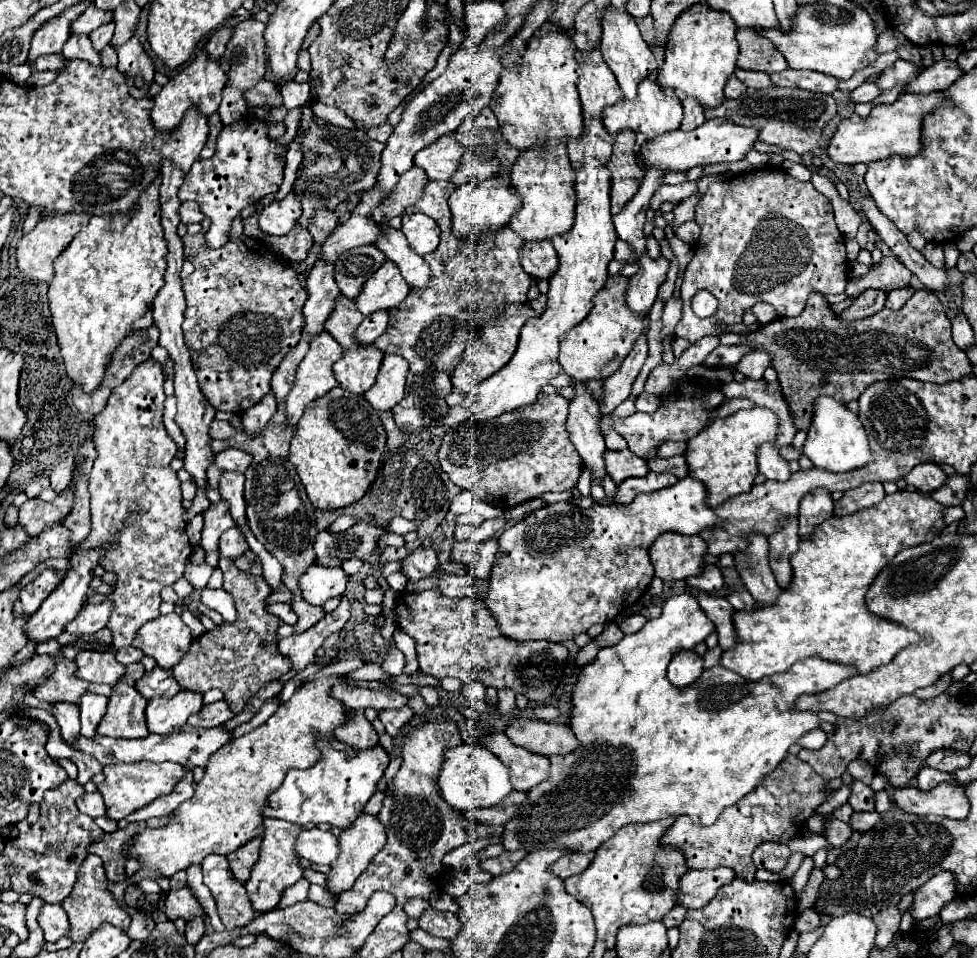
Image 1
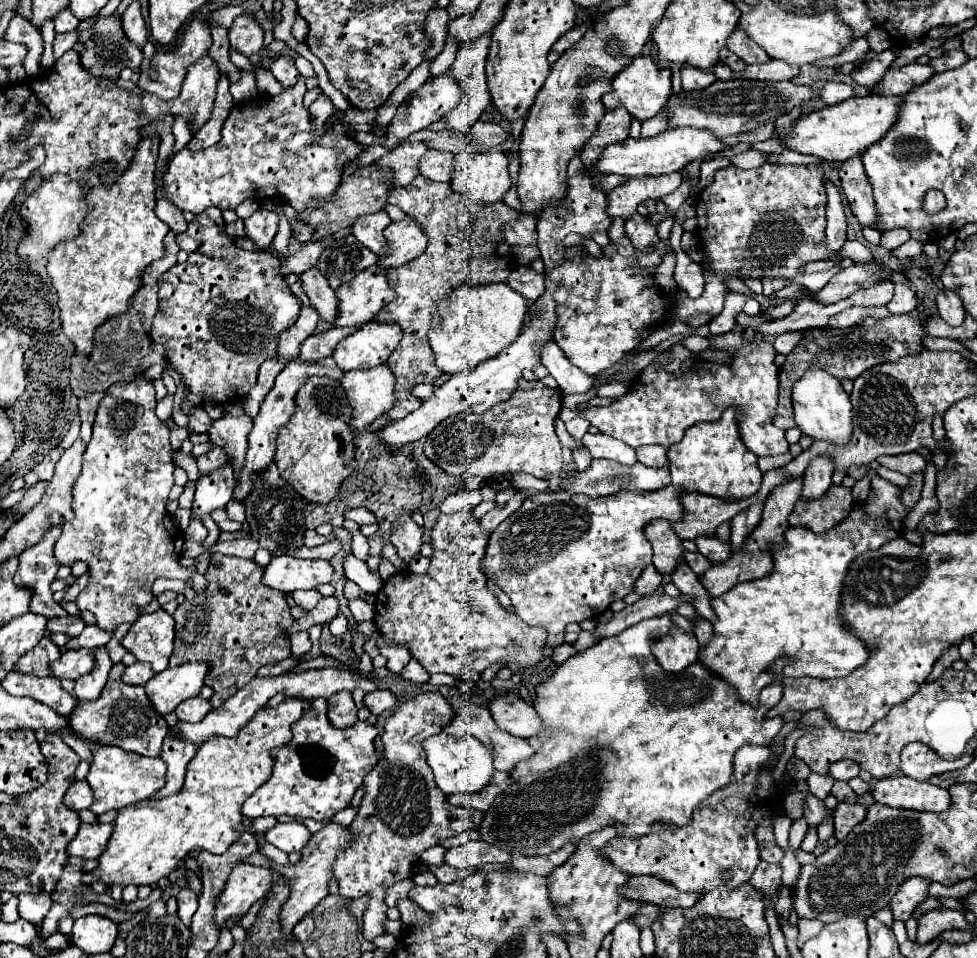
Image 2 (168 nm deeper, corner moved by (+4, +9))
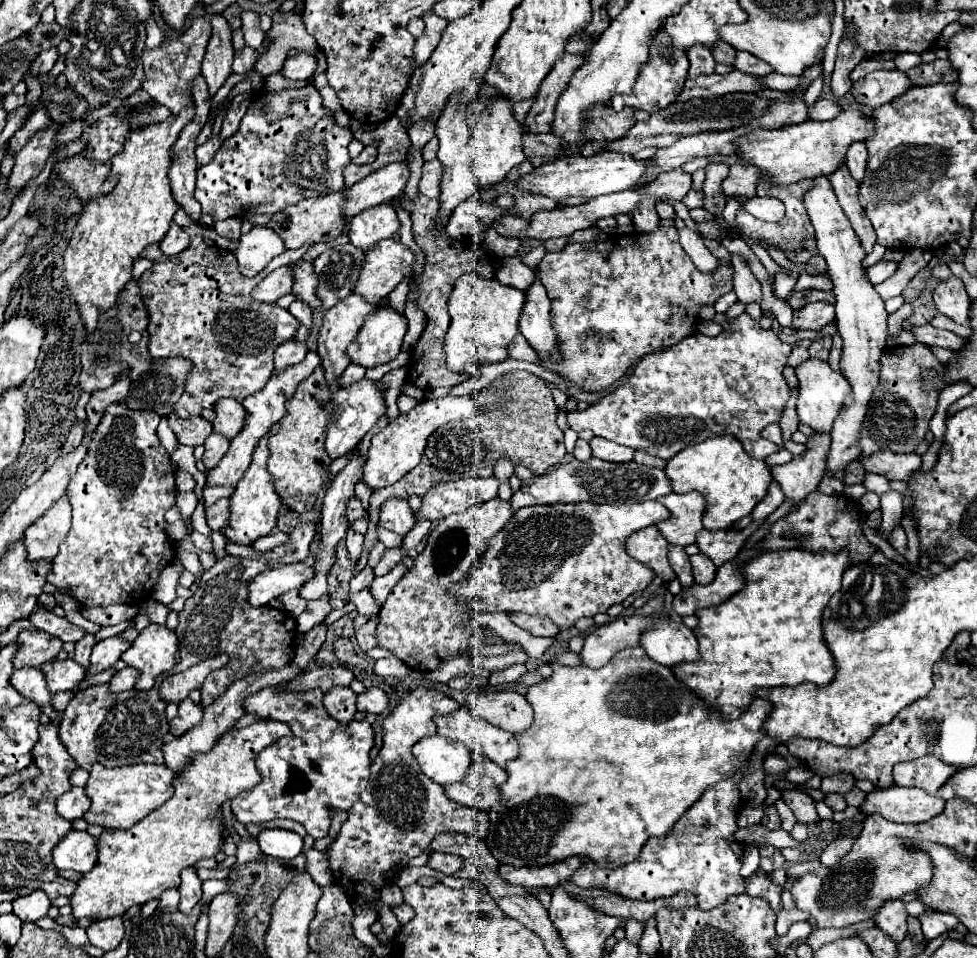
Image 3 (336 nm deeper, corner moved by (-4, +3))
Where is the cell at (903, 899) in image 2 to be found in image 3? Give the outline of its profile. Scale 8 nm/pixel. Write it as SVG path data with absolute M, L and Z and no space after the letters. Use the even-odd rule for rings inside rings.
M897 899L897 901L887 901L885 905L881 905L881 909L877 909L877 913L873 915L873 921L877 923L877 927L891 937L893 941L903 941L907 935L907 927L905 927L905 905Z

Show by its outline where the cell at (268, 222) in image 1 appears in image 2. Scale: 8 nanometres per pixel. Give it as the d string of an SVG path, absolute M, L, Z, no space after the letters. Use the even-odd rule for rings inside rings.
M259 209L251 217L247 217L243 223L245 223L247 237L251 237L253 241L257 241L259 249L267 249L267 245L273 241L275 233L277 233L279 215L275 211Z

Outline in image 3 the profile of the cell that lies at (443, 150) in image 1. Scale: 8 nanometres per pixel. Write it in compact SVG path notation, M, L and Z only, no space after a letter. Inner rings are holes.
M391 163L379 171L369 173L363 181L345 189L345 219L355 217L363 209L391 201L395 195L403 195L409 179L409 167L405 163Z

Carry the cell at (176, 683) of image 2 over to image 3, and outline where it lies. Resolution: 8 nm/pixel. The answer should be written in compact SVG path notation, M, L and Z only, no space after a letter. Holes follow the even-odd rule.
M209 657L209 661L201 661L201 665L193 665L181 673L165 677L161 683L161 689L159 689L161 699L165 699L167 703L171 703L171 701L181 703L183 699L189 697L189 693L193 689L201 689L205 677L211 671L225 667L227 661L229 661L229 657Z

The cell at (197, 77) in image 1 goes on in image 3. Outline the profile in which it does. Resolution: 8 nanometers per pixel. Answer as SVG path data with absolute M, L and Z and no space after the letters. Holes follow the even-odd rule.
M197 17L191 27L181 33L179 37L173 37L169 41L163 41L155 49L143 51L143 69L145 69L145 81L143 89L151 95L151 101L157 105L165 105L171 113L179 113L187 103L191 101L191 81L195 75L201 73L201 61L205 55L205 47L211 37L211 23L207 17Z

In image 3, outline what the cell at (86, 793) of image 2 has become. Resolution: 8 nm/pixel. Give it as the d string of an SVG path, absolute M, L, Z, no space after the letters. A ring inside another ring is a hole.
M71 787L57 799L57 813L67 821L83 817L87 809L89 809L89 799L81 787Z

